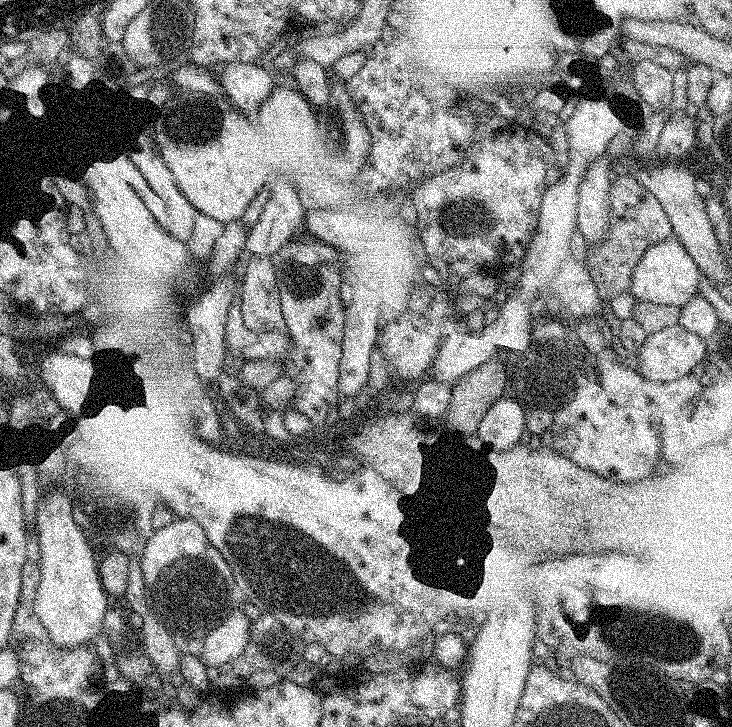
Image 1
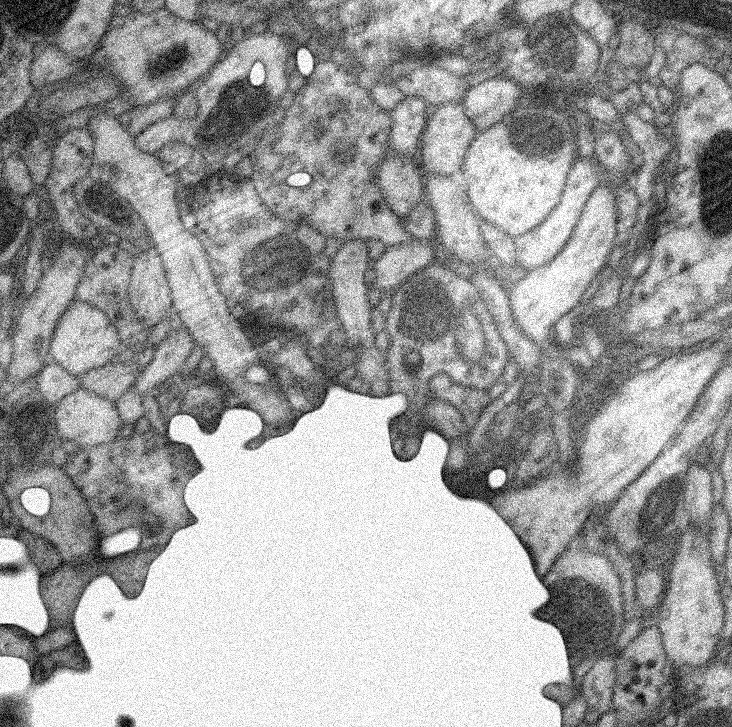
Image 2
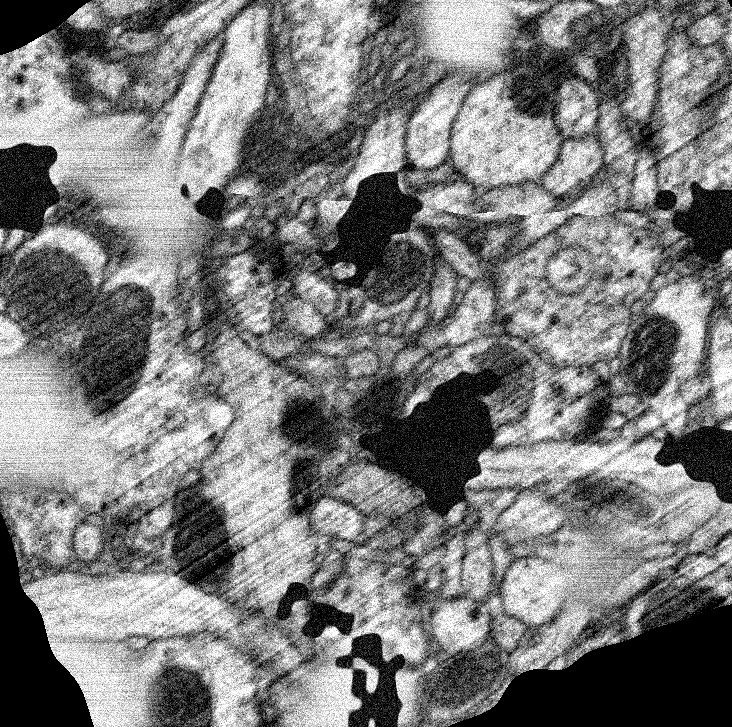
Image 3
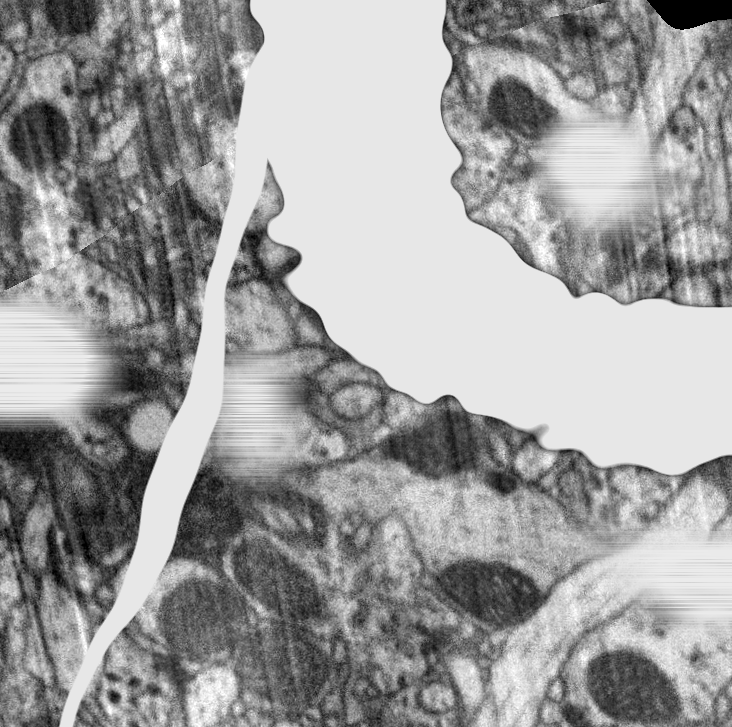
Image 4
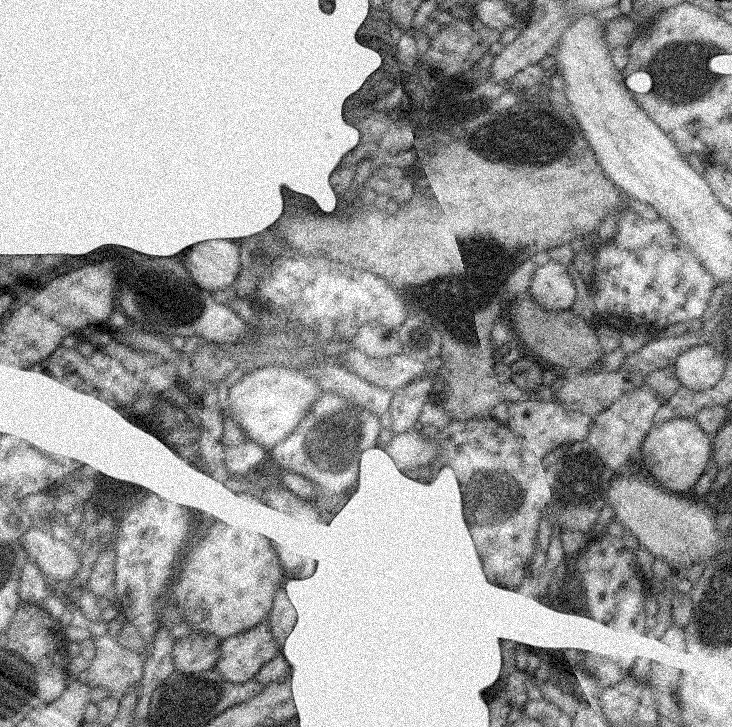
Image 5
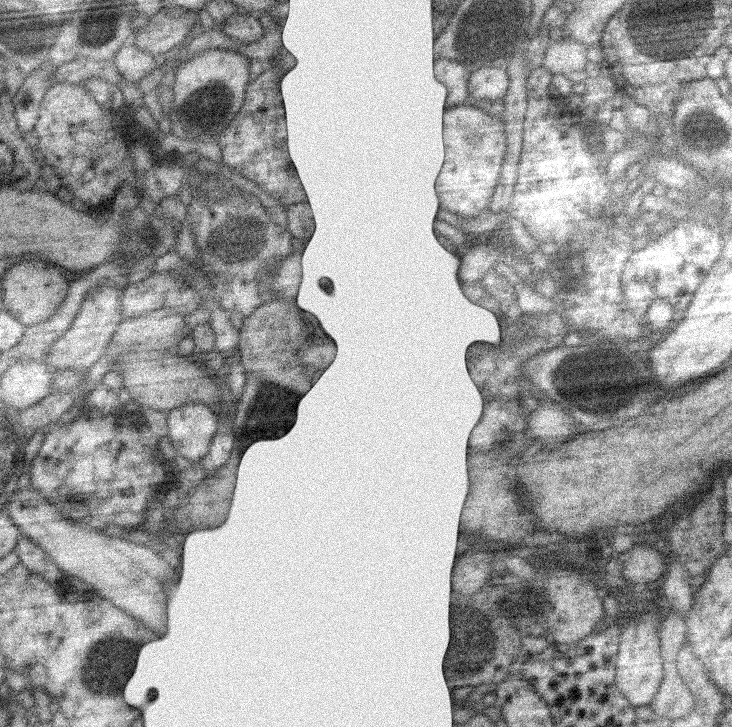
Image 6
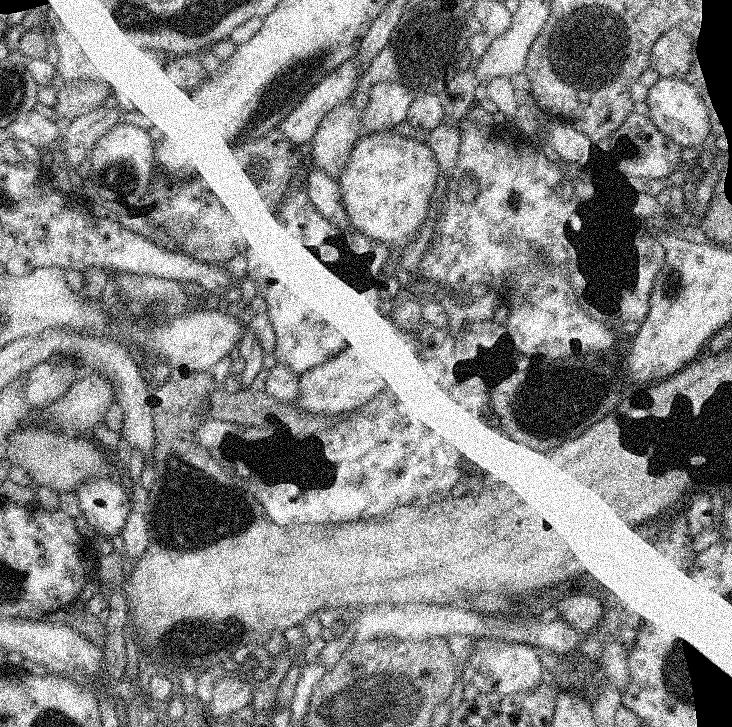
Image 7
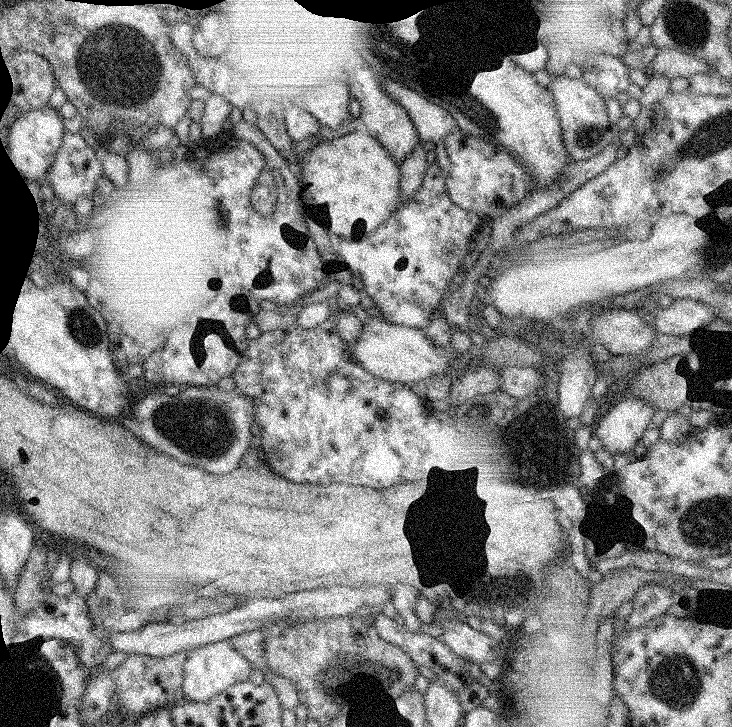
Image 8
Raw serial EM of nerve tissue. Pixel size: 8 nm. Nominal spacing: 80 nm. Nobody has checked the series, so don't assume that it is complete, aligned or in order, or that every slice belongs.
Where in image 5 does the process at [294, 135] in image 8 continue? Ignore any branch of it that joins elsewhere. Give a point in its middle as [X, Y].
[195, 653]

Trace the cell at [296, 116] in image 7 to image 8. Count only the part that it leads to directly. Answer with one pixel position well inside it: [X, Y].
[433, 124]

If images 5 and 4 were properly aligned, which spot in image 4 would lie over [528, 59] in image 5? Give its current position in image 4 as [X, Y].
[467, 662]

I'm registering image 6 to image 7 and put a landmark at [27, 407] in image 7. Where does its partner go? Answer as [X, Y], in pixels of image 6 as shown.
[116, 323]

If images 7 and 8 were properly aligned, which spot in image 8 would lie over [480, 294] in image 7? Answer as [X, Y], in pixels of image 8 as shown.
[266, 307]

